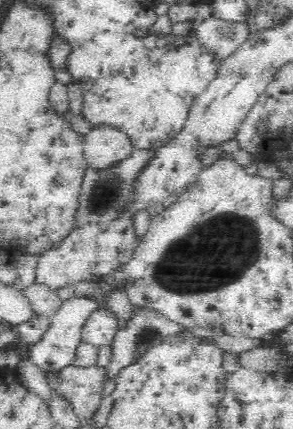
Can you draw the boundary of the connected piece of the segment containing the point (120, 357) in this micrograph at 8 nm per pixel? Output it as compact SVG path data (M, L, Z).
M136 309L135 318L116 334L112 342L112 356L106 366L108 382L103 397L113 394L115 376L121 368L136 362L143 351L159 345L168 337L176 336L181 330L178 323L168 321L162 315L154 313L154 310Z

